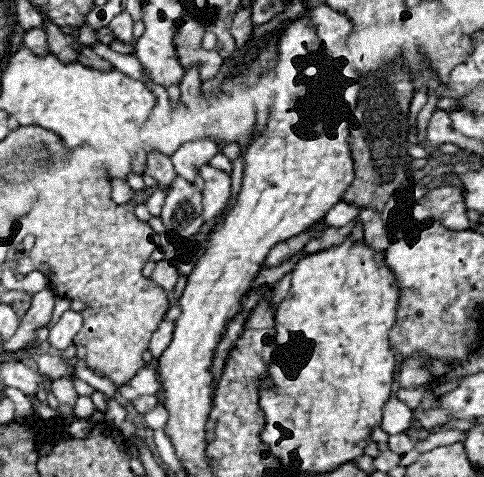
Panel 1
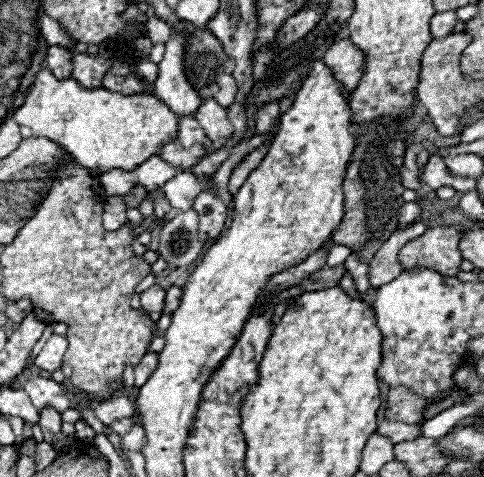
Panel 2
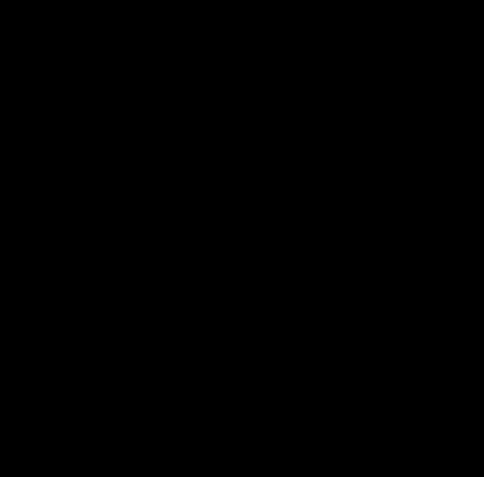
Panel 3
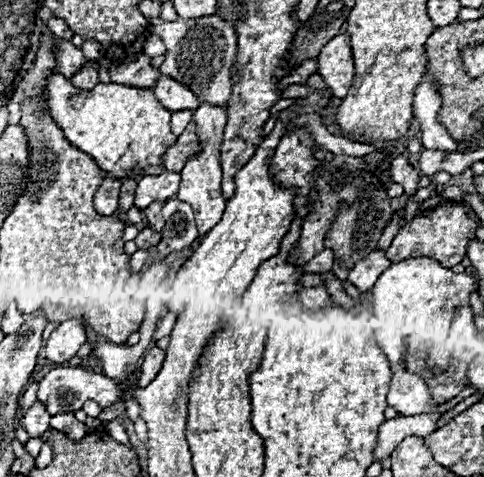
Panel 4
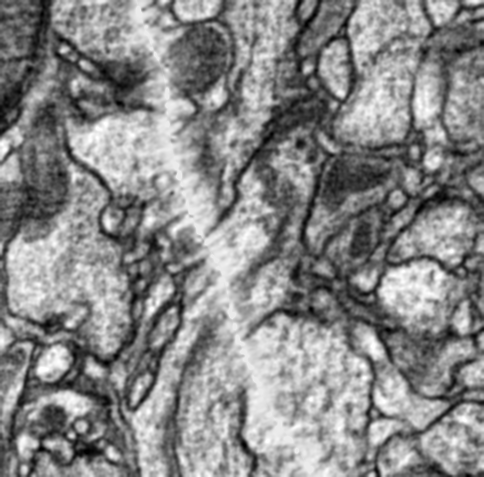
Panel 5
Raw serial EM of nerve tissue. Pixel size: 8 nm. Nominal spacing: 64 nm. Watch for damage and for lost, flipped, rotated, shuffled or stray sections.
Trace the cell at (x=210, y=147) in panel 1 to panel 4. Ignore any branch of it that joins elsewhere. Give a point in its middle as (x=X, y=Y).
(x=151, y=189)

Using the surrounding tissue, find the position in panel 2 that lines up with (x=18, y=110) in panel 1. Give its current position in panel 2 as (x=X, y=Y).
(x=35, y=123)

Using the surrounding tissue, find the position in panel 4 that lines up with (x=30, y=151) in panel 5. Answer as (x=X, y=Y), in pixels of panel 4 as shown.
(x=24, y=129)

